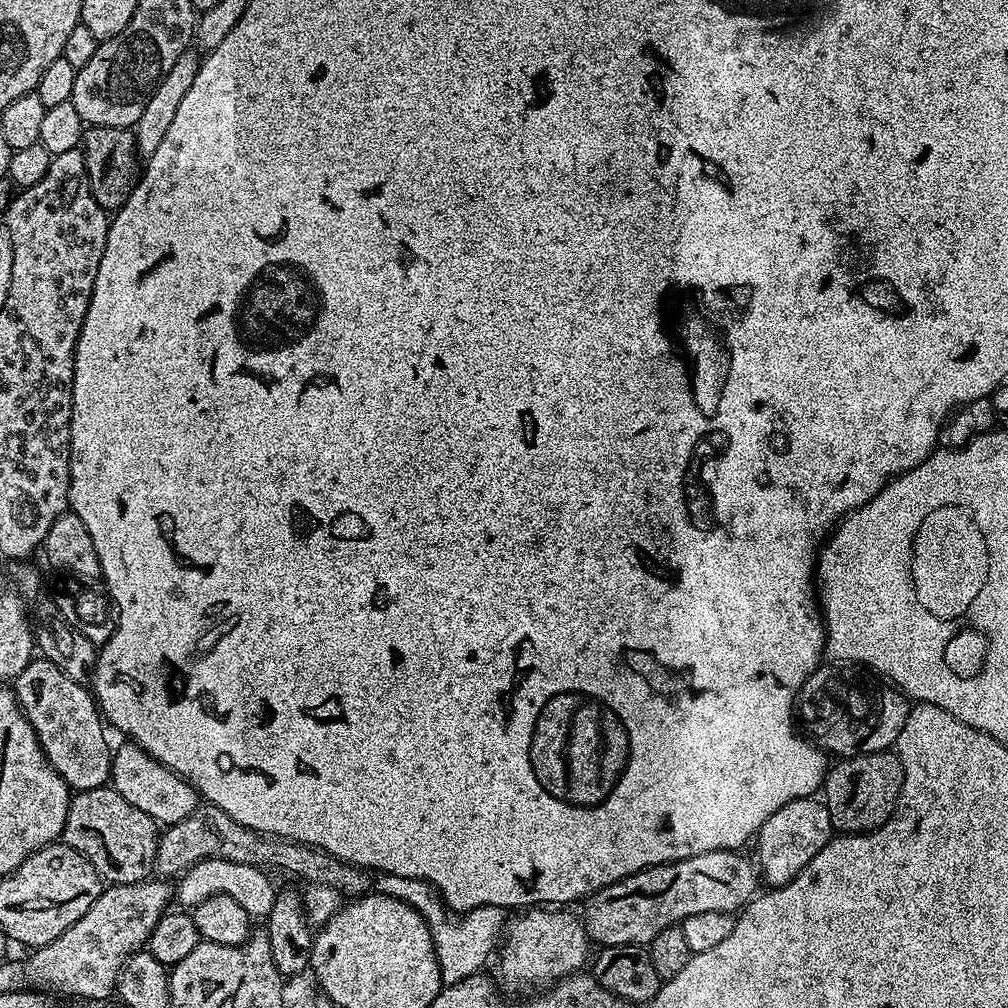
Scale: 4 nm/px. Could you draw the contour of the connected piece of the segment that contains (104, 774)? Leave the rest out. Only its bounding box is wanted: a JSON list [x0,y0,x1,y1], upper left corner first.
[14,658,113,792]

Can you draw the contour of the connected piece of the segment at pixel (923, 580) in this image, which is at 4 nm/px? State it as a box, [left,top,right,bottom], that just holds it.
[912,506,990,621]

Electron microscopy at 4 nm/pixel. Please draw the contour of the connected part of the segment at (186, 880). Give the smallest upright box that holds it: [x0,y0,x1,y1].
[174,860,277,918]

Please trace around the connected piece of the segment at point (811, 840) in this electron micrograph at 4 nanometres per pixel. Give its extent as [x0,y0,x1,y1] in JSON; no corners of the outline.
[754,798,834,886]

